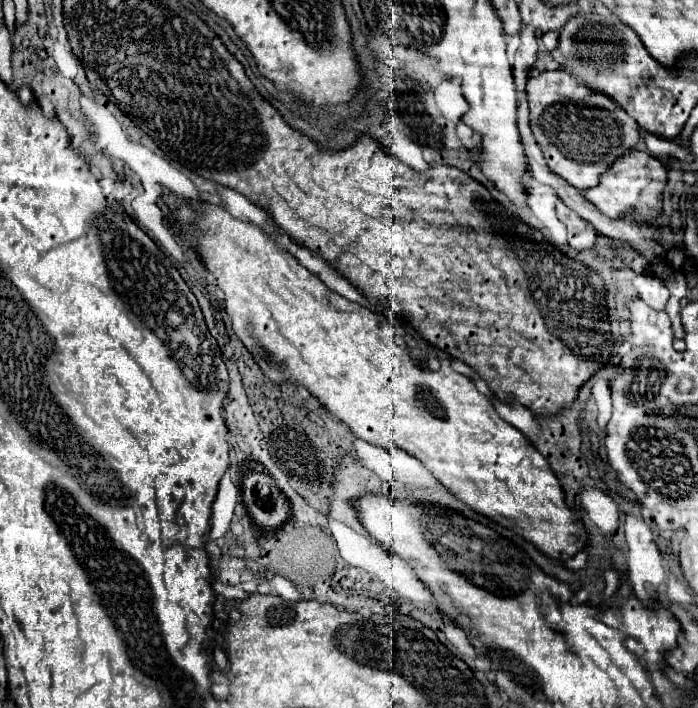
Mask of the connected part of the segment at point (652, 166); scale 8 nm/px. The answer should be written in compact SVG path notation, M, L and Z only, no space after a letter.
M631 150L627 154L623 154L621 158L617 158L601 176L599 176L599 184L595 188L585 190L585 198L599 208L605 216L609 218L635 218L637 222L645 222L649 220L649 216L657 216L657 212L663 212L663 192L665 192L665 184L667 184L667 166L663 162L659 162L655 156L647 154L647 152L639 152L639 150Z

